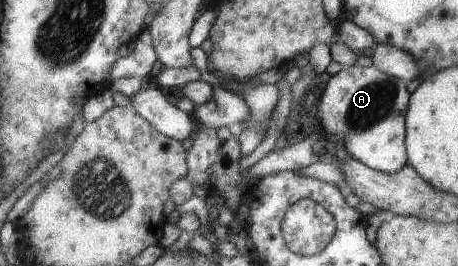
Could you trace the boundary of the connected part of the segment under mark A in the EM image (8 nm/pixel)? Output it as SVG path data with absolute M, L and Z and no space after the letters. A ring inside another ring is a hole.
M347 66L334 74L318 93L317 117L324 136L343 141L349 157L372 169L398 173L409 164L407 111L411 104L408 82L382 73L377 67Z

